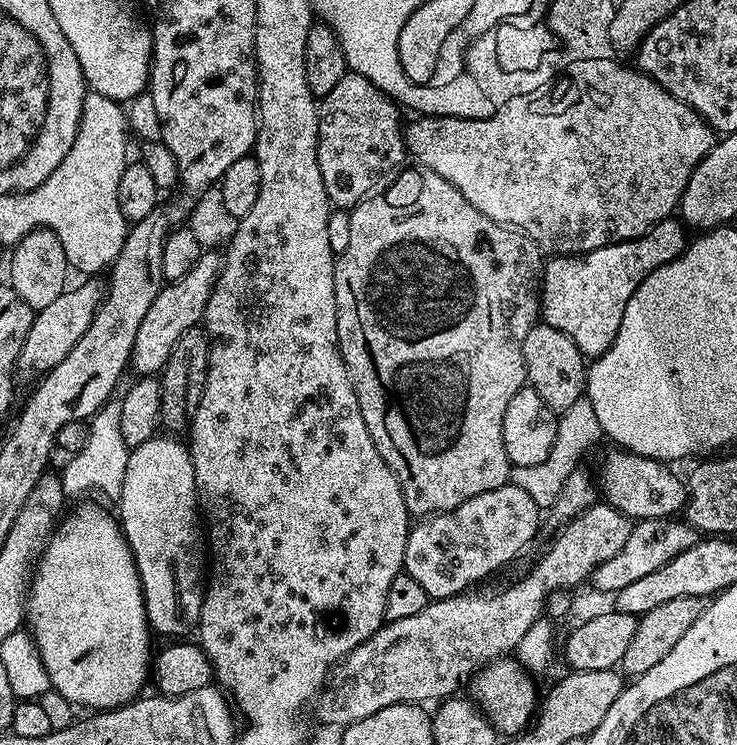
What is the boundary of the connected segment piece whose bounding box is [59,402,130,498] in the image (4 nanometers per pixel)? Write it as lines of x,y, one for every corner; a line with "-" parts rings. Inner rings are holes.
119,403
105,404
92,417
88,428
89,437
86,439
86,446
80,453
73,455
68,460
70,462
65,466
64,472
59,473
60,481
64,484
65,497
80,496
83,492
105,492
112,498
119,497
130,451
128,443
122,438

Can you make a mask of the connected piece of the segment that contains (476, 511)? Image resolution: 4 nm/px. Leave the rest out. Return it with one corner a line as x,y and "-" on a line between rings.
511,482
498,486
498,490
486,490
486,494
478,494
462,506
449,512
442,512
413,523
408,530
406,554
403,571
414,582
419,582
422,590
426,590
429,601
445,600
467,592
480,580
480,576
488,576
499,568
504,568
532,539
536,536
538,521
532,516
532,508
536,503
526,490
514,486

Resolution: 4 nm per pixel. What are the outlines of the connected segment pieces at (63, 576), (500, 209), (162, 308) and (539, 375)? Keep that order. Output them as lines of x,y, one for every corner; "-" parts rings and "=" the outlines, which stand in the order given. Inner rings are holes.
80,504
67,516
68,513
57,523
52,537
34,565
34,571
30,577
30,587
26,593
26,624
30,629
30,635
36,644
38,654
46,666
46,674
50,678
54,691
62,694
62,698
66,698
73,706
80,707
81,704
82,707
88,708
84,710
120,708
123,704
128,704
141,695
140,687
144,683
146,685
149,683
150,665
154,659
154,647
152,648
154,636
148,627
142,582
138,578
138,566
134,562
134,554
126,542
124,532
120,529
119,519
113,513
111,516
102,505
=
606,58
574,62
553,83
506,100
493,116
481,120
459,120
453,116
421,115
406,128
406,148
419,167
434,170
434,174
442,174
442,178
453,184
462,198
466,198
466,202
474,206
474,210
482,210
486,218
524,233
545,253
558,256
575,256
593,252
607,244
616,244
620,240
633,240
649,232
658,222
669,219
680,207
680,199
686,190
686,182
690,182
690,174
696,169
698,162
702,162
702,158
710,154
717,139
717,133
690,105
674,98
674,94
666,91
657,80
635,66
627,68
619,59
=
201,251
198,262
194,262
189,273
165,283
161,288
150,310
146,310
146,318
142,318
142,326
138,326
138,334
134,338
130,368
133,373
136,371
137,377
156,376
163,372
170,358
170,350
178,346
178,338
182,338
186,330
197,327
203,321
206,302
210,302
210,294
220,273
221,263
222,256
219,251
=
536,323
530,334
526,334
526,342
522,342
522,358
526,362
527,387
538,390
542,402
546,402
553,412
563,414
585,395
586,357
566,334
554,330
554,326

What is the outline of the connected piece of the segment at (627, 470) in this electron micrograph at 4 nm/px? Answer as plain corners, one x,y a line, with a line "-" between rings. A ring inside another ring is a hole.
611,450
604,456
598,472
598,492
612,508
626,514
629,520
667,520
683,513
684,505
688,503
688,485
683,479
679,480
671,472
669,465
662,460
651,460
627,450

